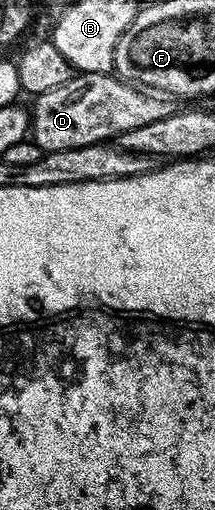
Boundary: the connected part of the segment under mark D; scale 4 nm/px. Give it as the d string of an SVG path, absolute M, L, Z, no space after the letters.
M77 73L62 88L54 88L45 94L35 95L36 107L30 110L30 138L38 144L41 152L61 150L62 148L82 148L92 142L107 142L119 139L122 132L130 128L142 128L142 124L151 124L153 120L162 120L162 116L176 113L178 106L171 97L157 96L147 89L116 77L115 73L82 74Z

